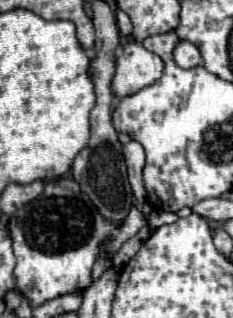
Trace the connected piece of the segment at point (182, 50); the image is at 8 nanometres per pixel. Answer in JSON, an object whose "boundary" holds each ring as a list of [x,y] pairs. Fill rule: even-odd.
{"boundary":[[[182,40],[174,50],[174,60],[180,68],[194,68],[202,64],[202,54],[192,42]]]}

